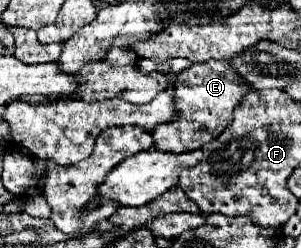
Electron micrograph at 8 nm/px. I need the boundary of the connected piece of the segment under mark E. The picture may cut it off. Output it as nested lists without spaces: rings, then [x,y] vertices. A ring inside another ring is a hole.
[[[227,61],[191,65],[185,71],[181,71],[175,77],[175,95],[173,95],[177,117],[169,123],[167,137],[159,135],[157,139],[157,131],[155,131],[155,147],[169,153],[185,153],[185,151],[201,149],[205,143],[217,139],[221,131],[227,127],[227,123],[231,123],[231,111],[235,109],[235,103],[239,103],[241,99],[243,79],[239,77],[237,81],[235,75],[237,71],[233,71],[233,67],[229,67]]]

